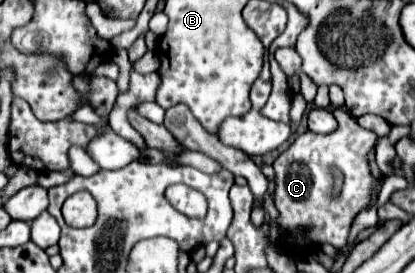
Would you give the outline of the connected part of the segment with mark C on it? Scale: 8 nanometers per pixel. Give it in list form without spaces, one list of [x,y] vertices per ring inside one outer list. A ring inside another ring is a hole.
[[[334,109],[338,131],[330,135],[302,133],[294,139],[294,143],[274,161],[274,197],[276,209],[280,217],[272,219],[284,231],[282,249],[292,257],[310,255],[316,245],[330,243],[336,249],[342,249],[352,219],[372,203],[372,191],[380,185],[380,181],[370,171],[368,153],[376,143],[376,133],[362,129],[356,119],[346,113],[346,109]],[[334,169],[342,173],[342,191],[332,197],[334,187]],[[304,227],[304,231],[298,231]],[[298,251],[298,255],[296,255]]]

